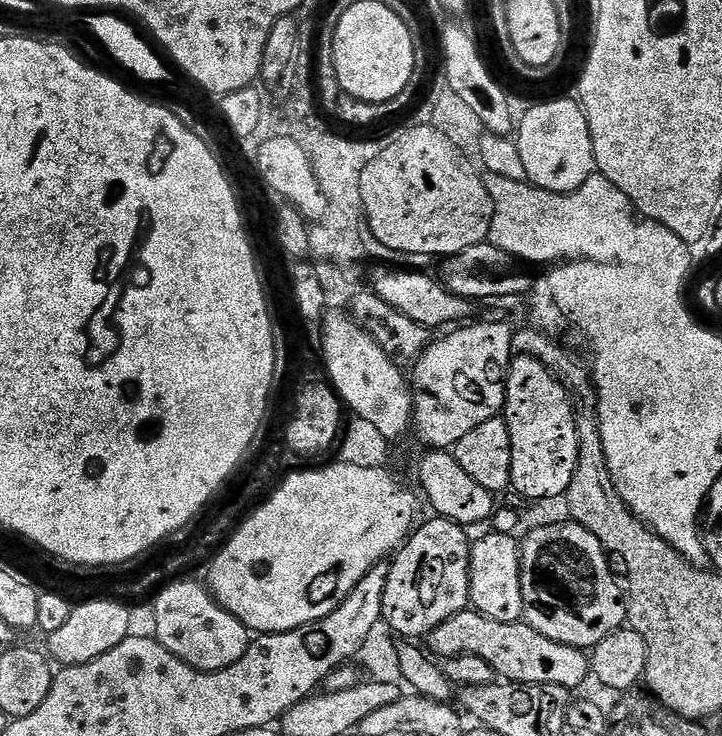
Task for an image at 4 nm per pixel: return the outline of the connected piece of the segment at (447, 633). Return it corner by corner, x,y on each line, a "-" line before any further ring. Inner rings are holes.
465,610
446,618
442,626
427,636
426,648
441,661
461,652
474,654
482,658
482,662
490,662
497,677
514,684
542,684
575,690
590,676
590,656
585,649
554,642
523,622
494,622
494,618
486,618
475,610

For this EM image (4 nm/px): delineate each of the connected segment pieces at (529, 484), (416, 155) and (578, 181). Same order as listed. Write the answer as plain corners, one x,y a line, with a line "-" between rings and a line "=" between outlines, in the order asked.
517,355
512,367
508,369
508,382
504,389
504,411
502,418
510,430
510,474
512,475
511,491
524,497
525,501
556,500
565,495
574,478
578,466
578,430
573,397
568,389
554,378
542,362
529,356
=
431,124
417,128
405,127
399,139
388,140
385,145
381,152
379,149
373,155
366,170
362,170
364,218
374,238
378,238
382,246
390,246
390,250
395,252
447,258
487,241
494,206
484,184
484,176
480,172
476,173
472,165
475,163
462,149
=
562,98
532,107
519,119
516,143
529,183
554,193
570,193
594,174
593,140
584,109
575,99

